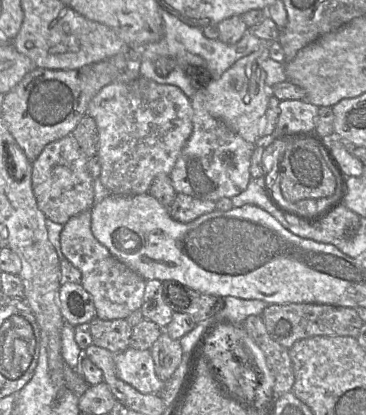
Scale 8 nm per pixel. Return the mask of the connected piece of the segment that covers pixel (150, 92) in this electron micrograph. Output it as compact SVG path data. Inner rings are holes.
M142 76L130 82L112 82L104 86L89 102L87 114L95 120L98 129L99 178L112 195L148 193L156 176L170 174L193 129L190 98L177 86L160 84Z

